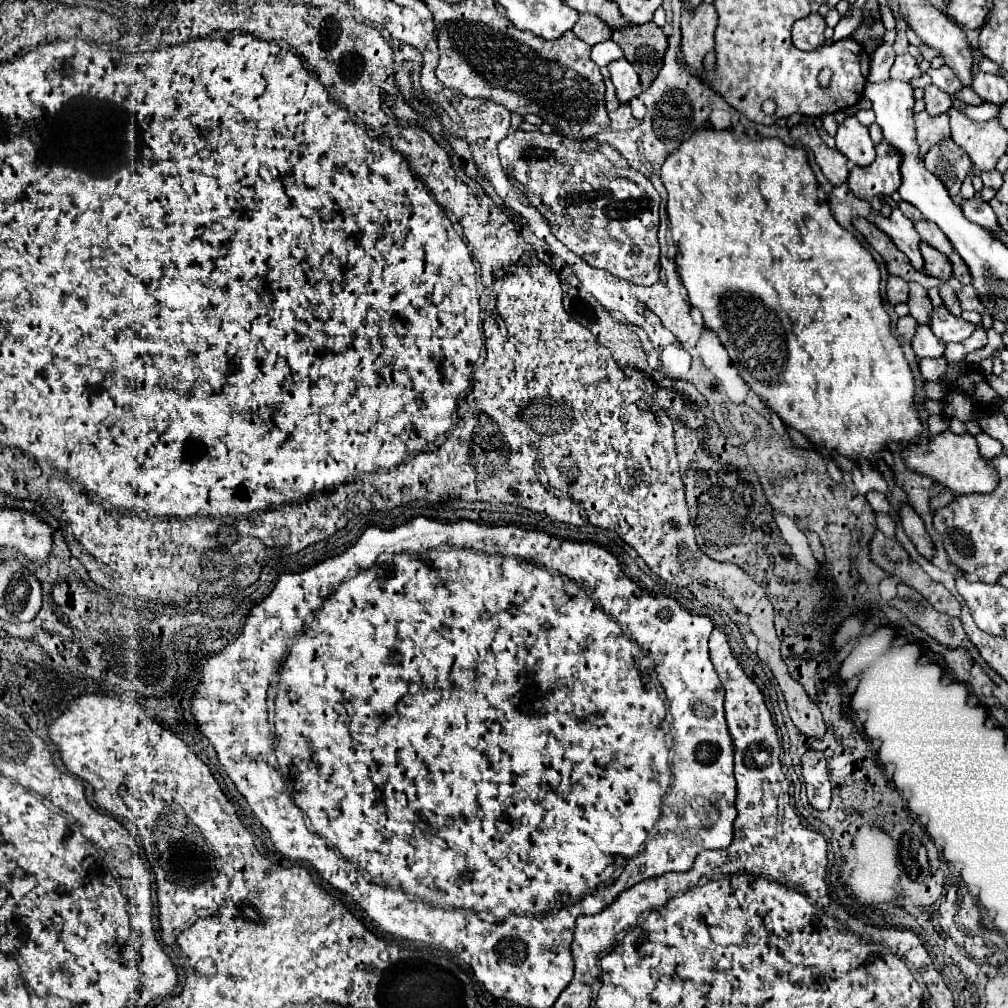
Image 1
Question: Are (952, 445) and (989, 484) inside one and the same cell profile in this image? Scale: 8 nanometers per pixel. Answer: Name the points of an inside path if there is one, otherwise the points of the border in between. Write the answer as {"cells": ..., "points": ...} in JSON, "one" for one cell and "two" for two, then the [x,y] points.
{"cells":"one","points":[[954,456]]}

